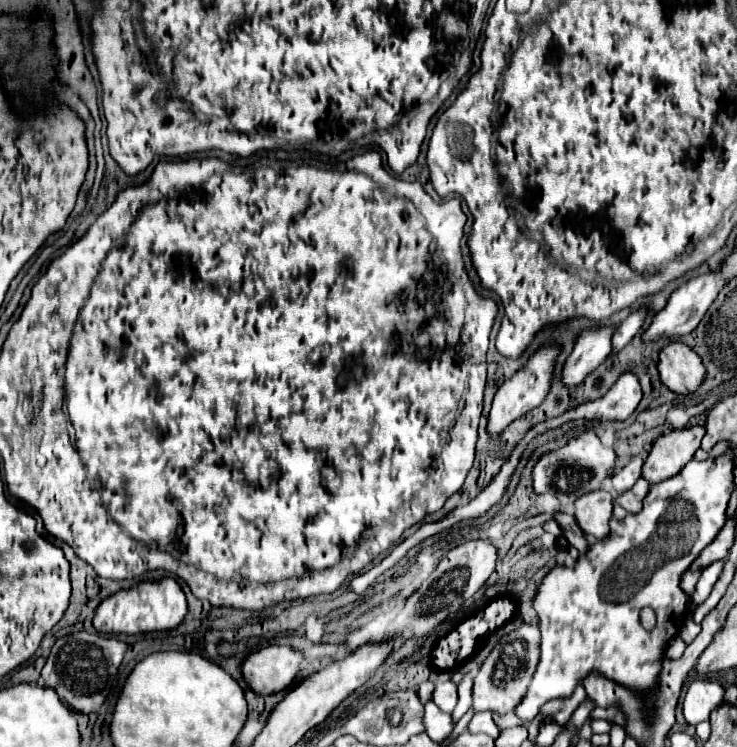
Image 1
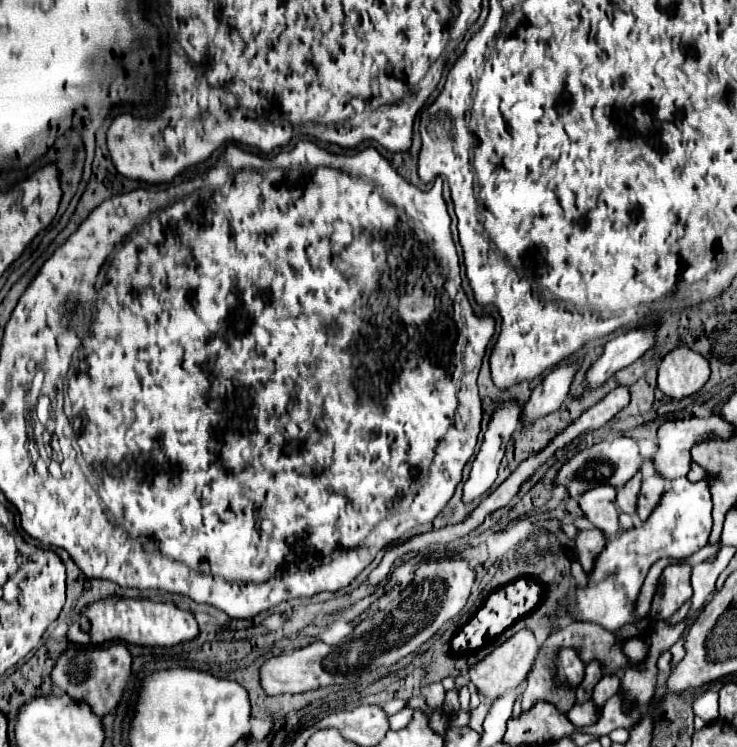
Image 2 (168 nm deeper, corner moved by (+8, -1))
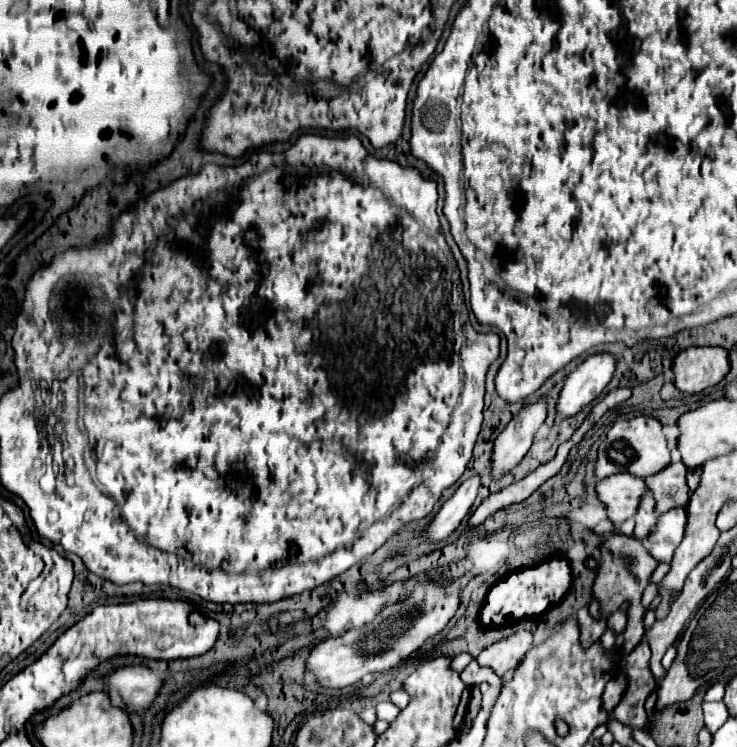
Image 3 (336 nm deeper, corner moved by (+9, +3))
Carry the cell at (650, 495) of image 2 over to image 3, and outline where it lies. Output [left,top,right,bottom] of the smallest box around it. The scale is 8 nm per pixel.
[645,455,689,515]

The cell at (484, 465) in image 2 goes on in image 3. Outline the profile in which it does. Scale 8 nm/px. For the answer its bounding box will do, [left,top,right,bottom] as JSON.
[425,473,481,543]

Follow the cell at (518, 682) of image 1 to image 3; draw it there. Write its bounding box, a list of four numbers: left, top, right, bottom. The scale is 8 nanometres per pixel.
[477,631,533,677]

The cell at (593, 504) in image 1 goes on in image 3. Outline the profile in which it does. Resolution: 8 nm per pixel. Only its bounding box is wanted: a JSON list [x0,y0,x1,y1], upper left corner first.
[595,473,647,527]

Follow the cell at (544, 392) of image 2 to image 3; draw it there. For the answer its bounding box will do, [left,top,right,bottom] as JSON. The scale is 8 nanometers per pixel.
[493,397,547,479]

